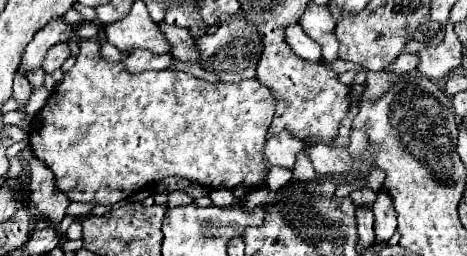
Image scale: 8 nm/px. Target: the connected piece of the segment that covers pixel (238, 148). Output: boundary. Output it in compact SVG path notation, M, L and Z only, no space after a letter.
M84 39L80 43L80 53L76 57L76 65L64 73L64 79L60 81L60 85L56 85L56 89L52 91L52 95L48 97L44 109L32 119L30 125L30 147L32 153L44 161L54 177L56 177L56 187L68 195L70 201L80 201L80 203L98 203L98 205L114 205L166 177L184 177L190 181L196 181L208 189L218 189L218 187L226 187L226 189L234 189L236 185L246 185L248 189L254 189L258 185L262 185L262 181L266 179L266 161L264 161L264 143L266 143L266 133L270 129L272 117L274 117L274 95L268 87L264 87L258 79L246 79L240 83L208 83L204 79L192 77L184 71L174 71L174 69L166 69L166 71L144 71L144 73L126 73L122 63L108 63L100 57L100 43L94 39Z

